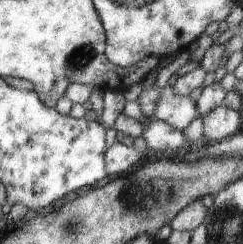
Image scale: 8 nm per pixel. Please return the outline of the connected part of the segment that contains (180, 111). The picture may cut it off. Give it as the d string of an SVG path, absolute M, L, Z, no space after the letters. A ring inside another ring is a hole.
M166 84L161 88L161 97L157 101L153 117L177 131L183 131L189 123L199 118L199 109L197 109L197 102L190 96L181 97L173 91L173 86Z

